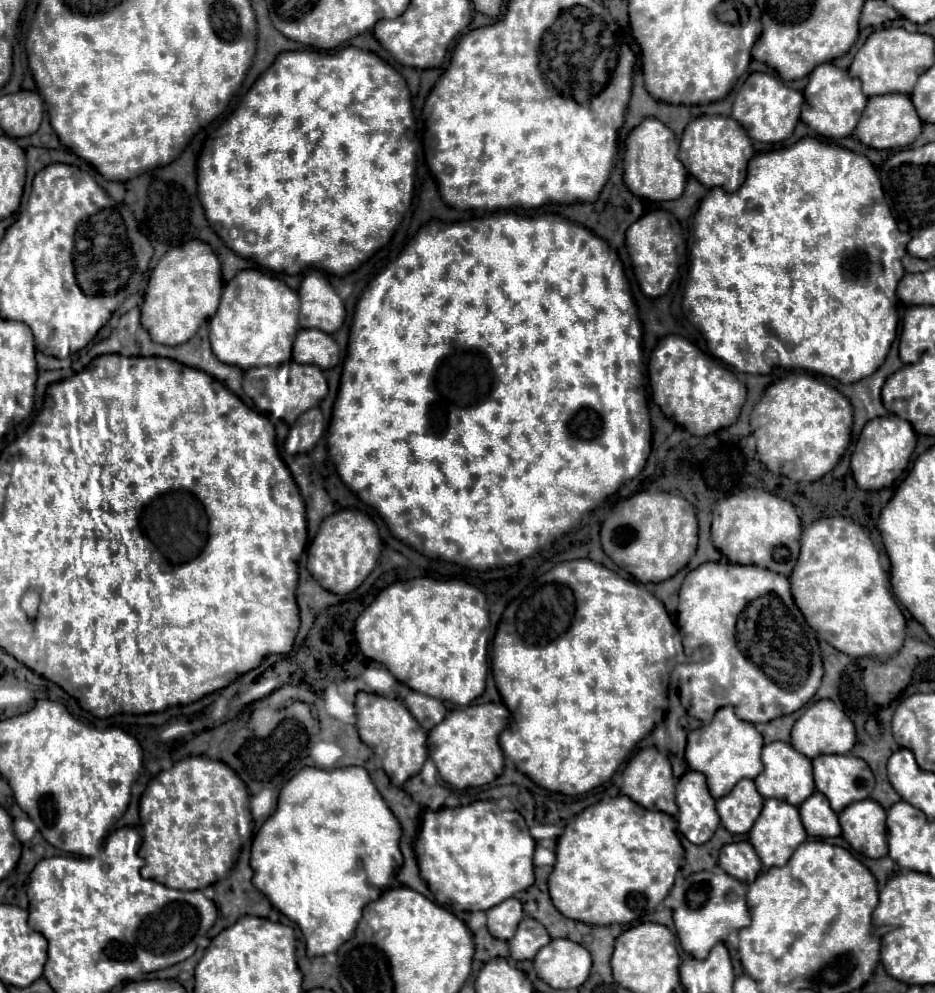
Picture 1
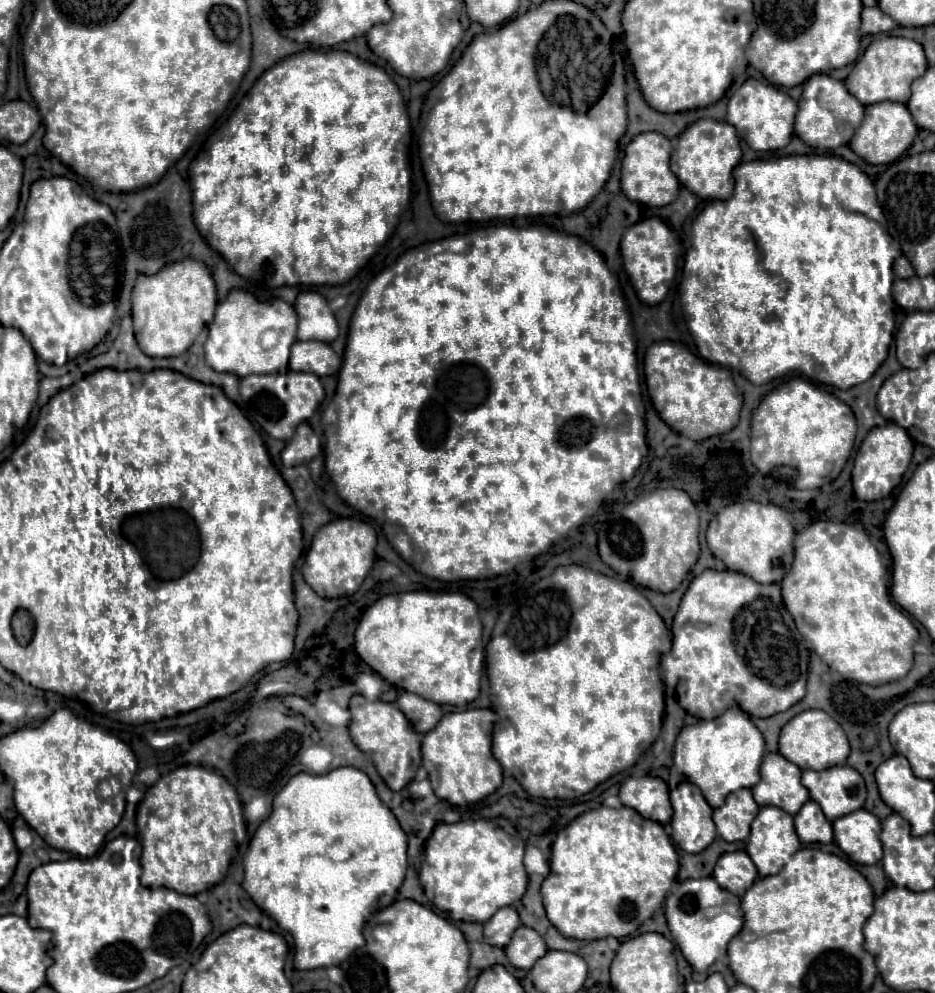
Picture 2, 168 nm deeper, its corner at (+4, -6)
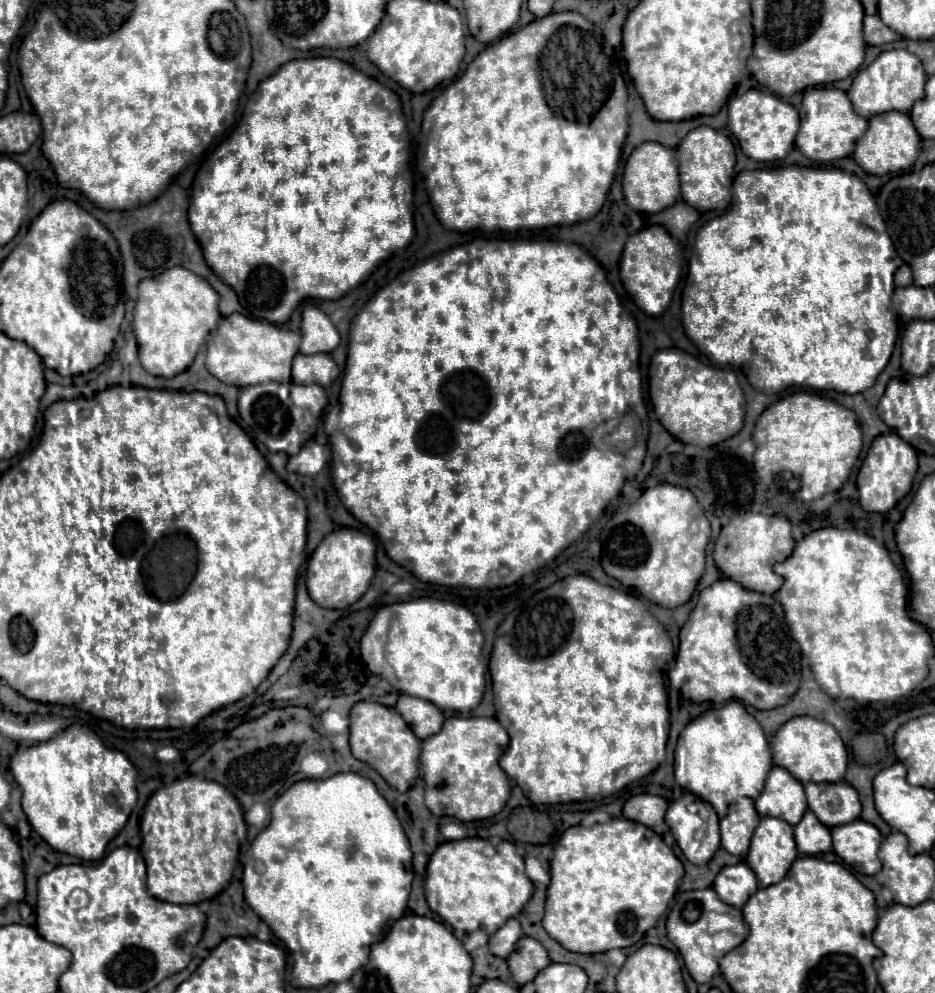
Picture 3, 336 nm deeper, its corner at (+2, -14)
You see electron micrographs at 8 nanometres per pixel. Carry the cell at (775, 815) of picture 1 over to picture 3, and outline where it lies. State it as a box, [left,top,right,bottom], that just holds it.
[746,818,798,888]

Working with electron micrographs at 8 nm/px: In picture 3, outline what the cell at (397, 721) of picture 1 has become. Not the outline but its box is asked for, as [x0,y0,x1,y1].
[350,700,420,792]

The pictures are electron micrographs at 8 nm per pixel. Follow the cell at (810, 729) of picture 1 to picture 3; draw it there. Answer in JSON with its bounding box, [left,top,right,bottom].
[770,716,848,784]

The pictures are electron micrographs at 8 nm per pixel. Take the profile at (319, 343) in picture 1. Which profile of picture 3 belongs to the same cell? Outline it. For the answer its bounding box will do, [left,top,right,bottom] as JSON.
[292,354,340,386]

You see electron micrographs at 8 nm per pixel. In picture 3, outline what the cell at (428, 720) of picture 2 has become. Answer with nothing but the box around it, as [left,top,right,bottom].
[396,694,444,740]

